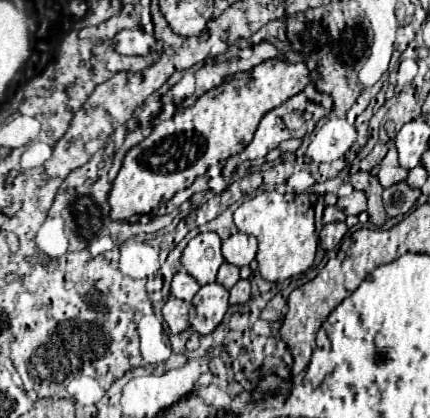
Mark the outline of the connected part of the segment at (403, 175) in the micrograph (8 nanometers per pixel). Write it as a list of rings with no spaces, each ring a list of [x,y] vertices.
[[[391,147],[389,153],[385,155],[385,159],[381,161],[381,169],[377,173],[377,179],[383,187],[391,187],[391,185],[407,179],[407,171],[397,161],[397,149],[395,147]]]

